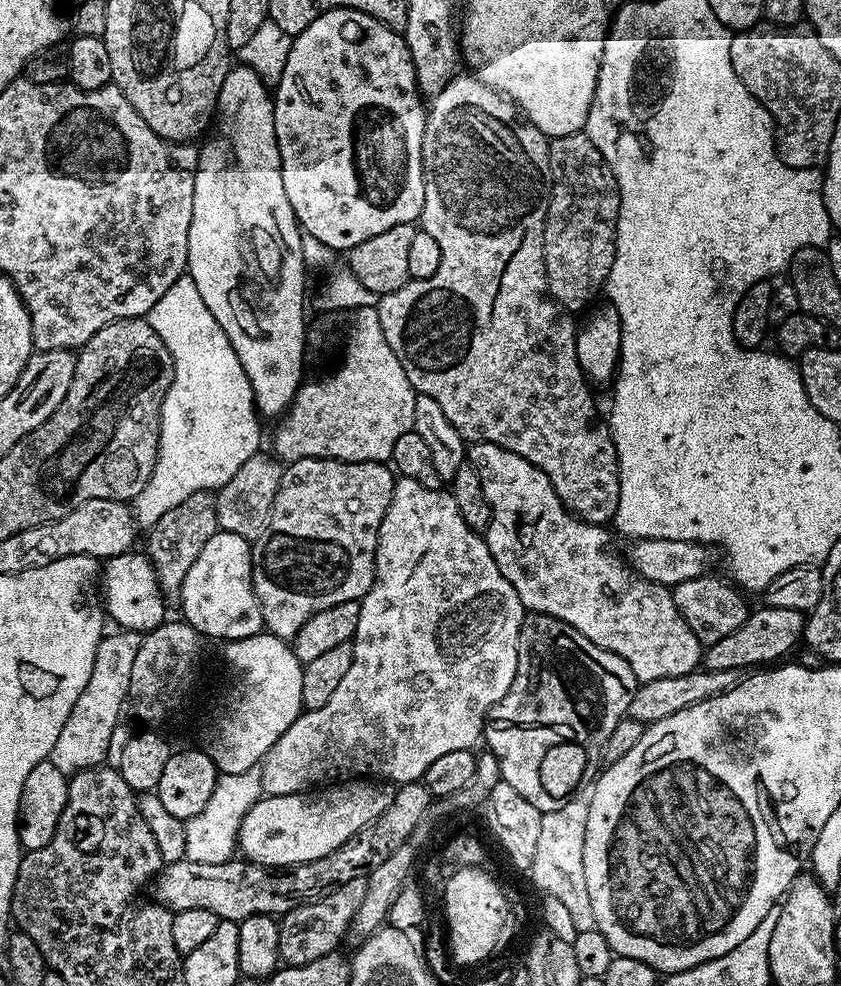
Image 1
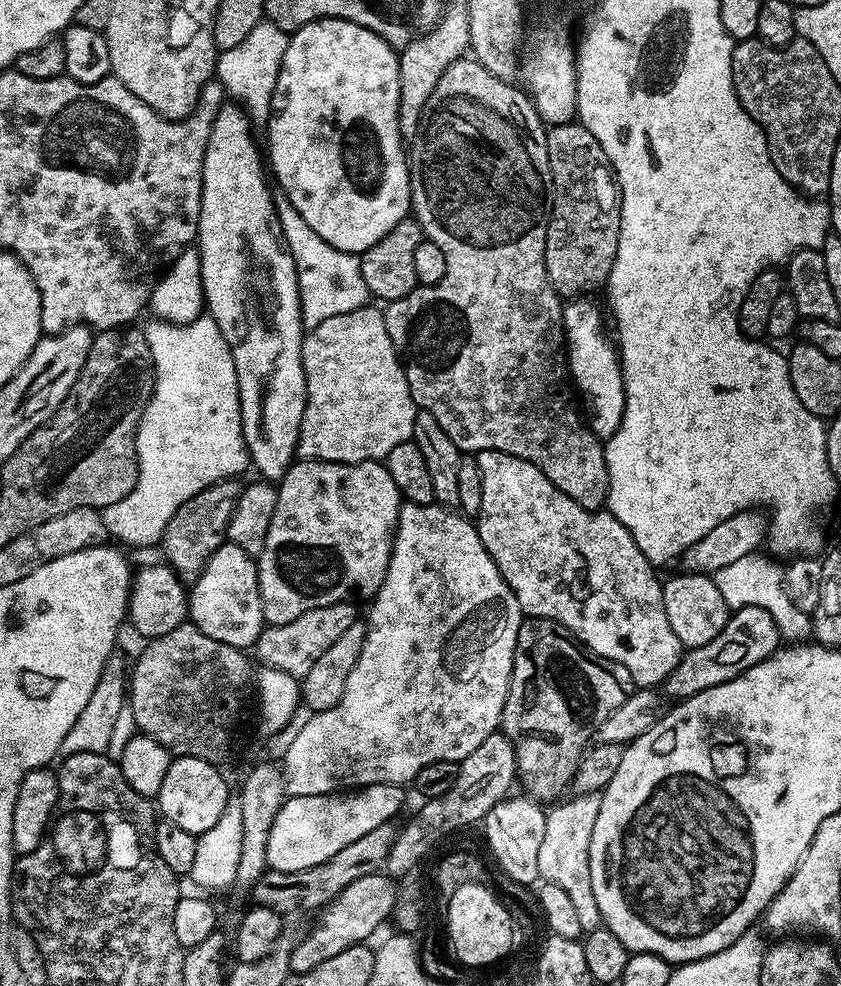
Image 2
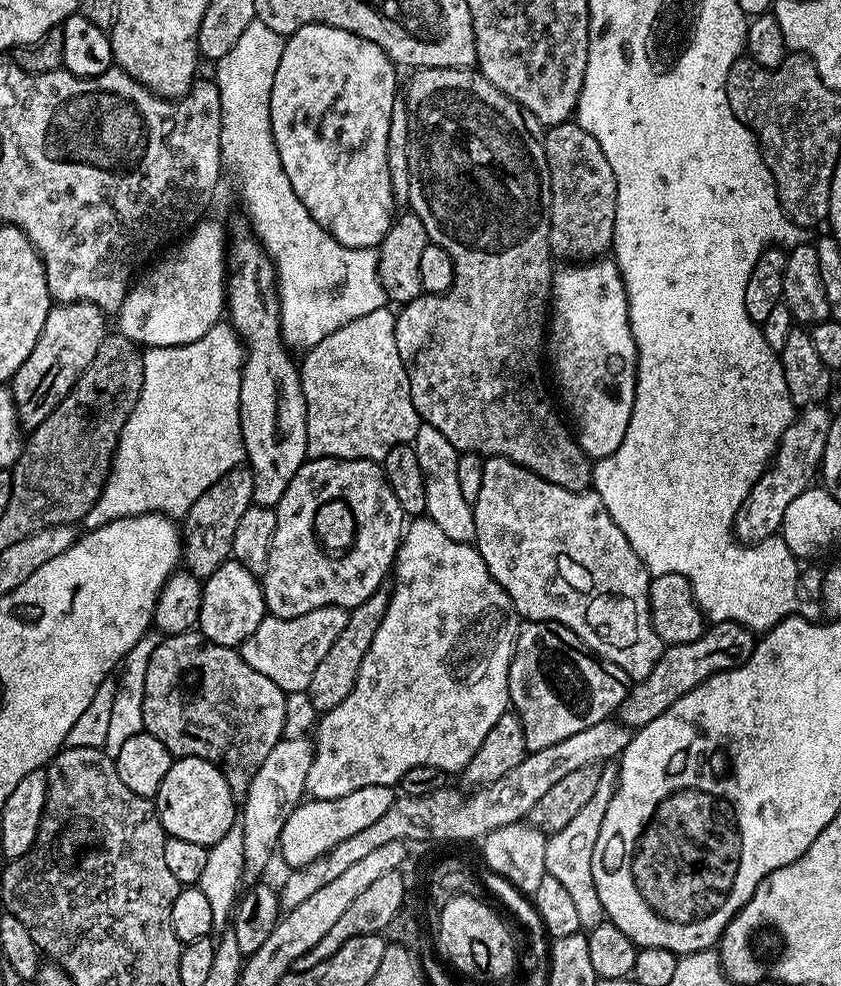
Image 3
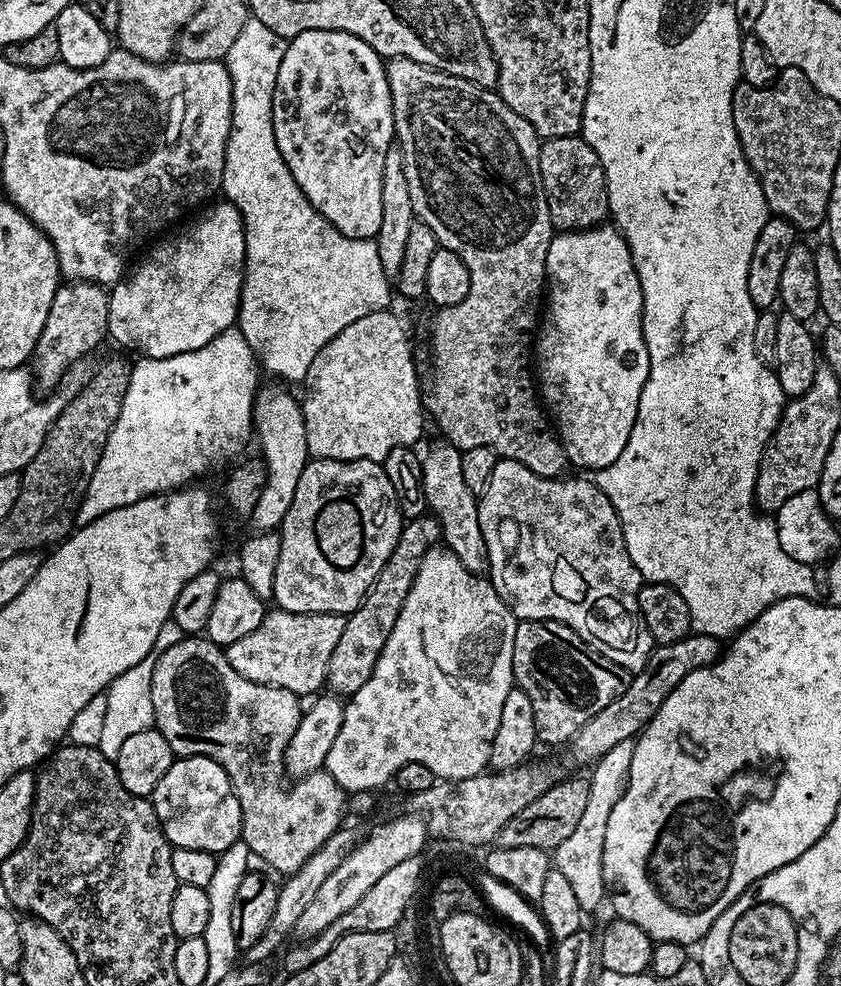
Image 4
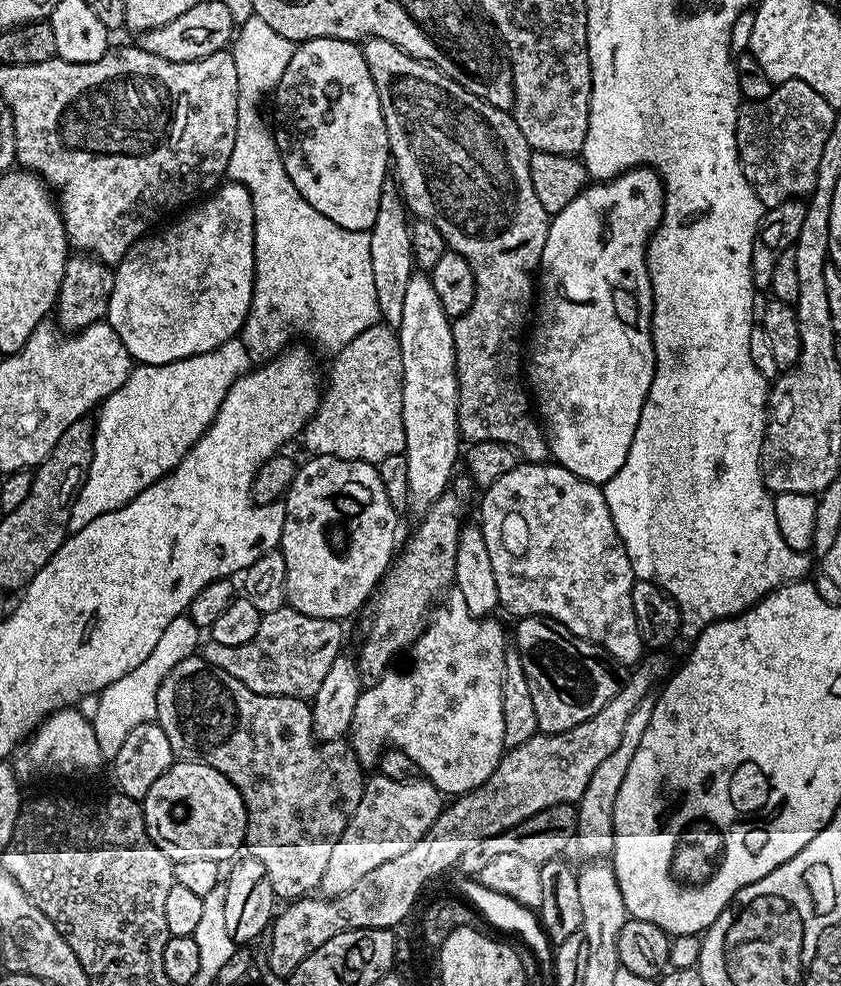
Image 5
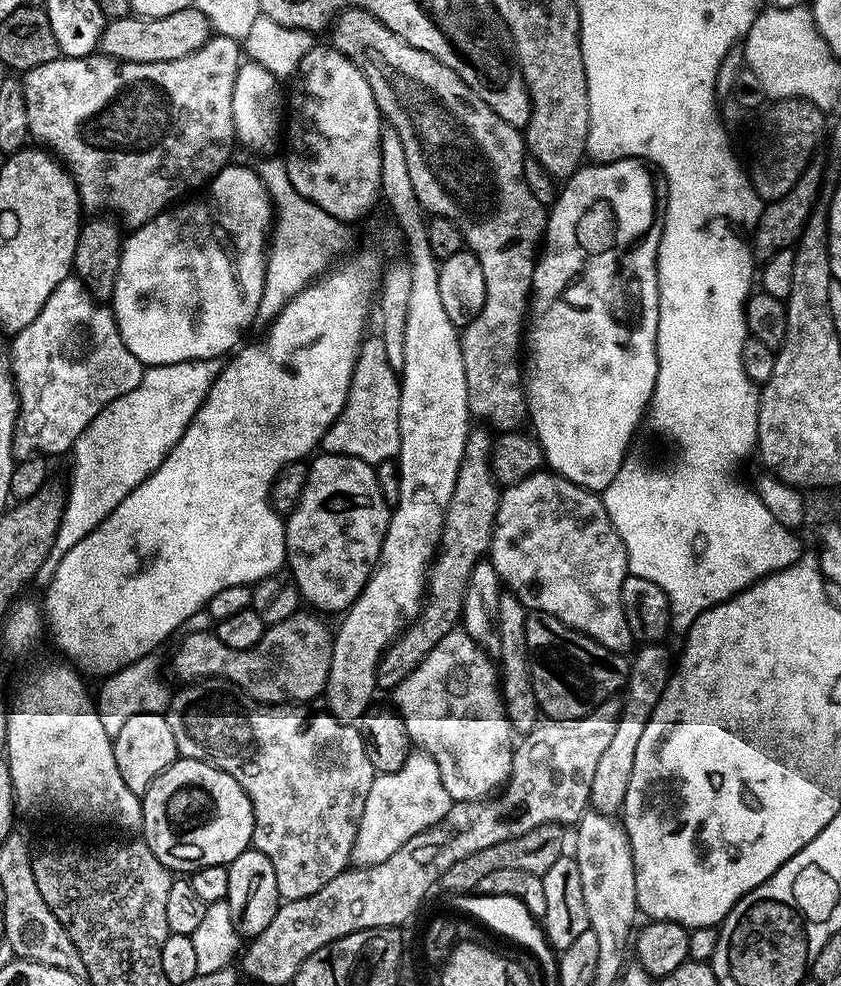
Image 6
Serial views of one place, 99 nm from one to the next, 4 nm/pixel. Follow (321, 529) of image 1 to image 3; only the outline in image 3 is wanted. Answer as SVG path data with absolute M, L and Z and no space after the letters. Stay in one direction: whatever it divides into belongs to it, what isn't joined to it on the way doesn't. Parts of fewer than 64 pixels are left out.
M322 458L321 460L305 459L294 474L290 486L286 486L286 494L282 494L280 501L275 504L276 525L274 526L274 538L270 546L270 558L266 570L262 573L262 587L264 590L264 607L271 615L278 618L298 618L298 614L310 614L310 610L318 610L322 606L338 606L339 608L354 609L366 598L373 596L381 587L384 575L389 575L393 567L396 550L400 547L402 533L406 527L406 517L402 506L398 506L398 498L394 498L394 490L384 477L384 469L379 463L371 460L335 460L334 458Z

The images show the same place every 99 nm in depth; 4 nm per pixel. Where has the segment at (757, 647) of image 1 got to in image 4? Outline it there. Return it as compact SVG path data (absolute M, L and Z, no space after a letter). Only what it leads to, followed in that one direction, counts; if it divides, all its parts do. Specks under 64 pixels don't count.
M689 634L683 636L678 642L670 642L653 647L650 658L641 672L633 675L630 686L610 702L610 706L602 706L586 726L576 731L570 741L572 756L576 760L588 760L595 762L606 754L606 750L614 750L618 742L626 742L639 737L644 727L651 722L654 714L666 702L669 694L694 670L698 670L707 664L713 664L722 655L721 641L715 636L698 636Z

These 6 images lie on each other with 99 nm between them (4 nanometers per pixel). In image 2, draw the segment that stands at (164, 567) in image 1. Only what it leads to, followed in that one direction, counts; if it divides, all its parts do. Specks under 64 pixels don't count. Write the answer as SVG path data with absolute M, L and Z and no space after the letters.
M236 478L219 480L216 484L206 486L206 490L194 494L194 498L186 501L174 514L174 518L170 518L162 537L163 559L168 567L176 571L176 577L185 586L195 582L206 562L210 562L214 550L226 543L228 523L236 509L241 487L241 481Z

